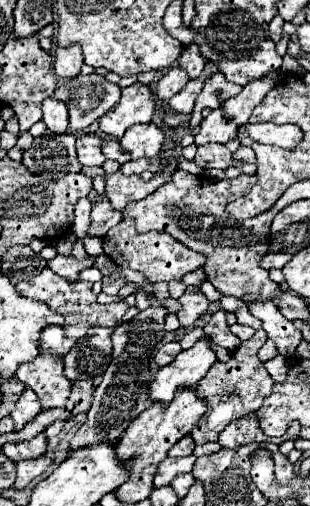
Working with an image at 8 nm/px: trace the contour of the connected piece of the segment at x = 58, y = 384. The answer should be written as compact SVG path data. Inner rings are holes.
M40 354L28 364L20 364L16 378L32 388L42 404L42 408L62 406L68 396L72 382L64 376L64 360L52 354Z

